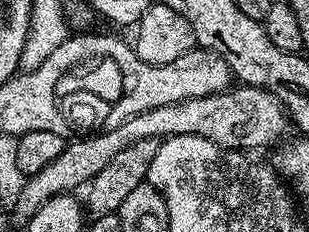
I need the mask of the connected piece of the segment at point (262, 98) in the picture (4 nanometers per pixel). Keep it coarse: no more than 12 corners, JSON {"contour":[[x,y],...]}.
{"contour":[[238,84],[67,141],[23,181],[22,216],[77,191],[140,140],[200,136],[277,147],[291,126],[272,92]]}

